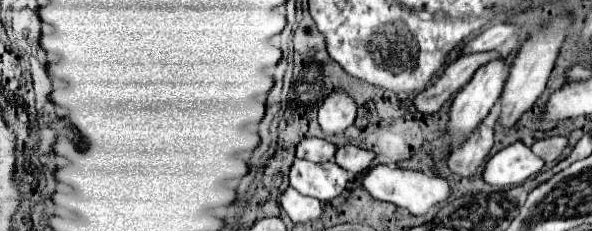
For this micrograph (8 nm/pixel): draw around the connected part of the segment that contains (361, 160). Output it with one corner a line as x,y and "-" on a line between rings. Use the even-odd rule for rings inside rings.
353,145
339,147
337,155
335,155
335,163
353,175
367,173
373,165
373,159
375,159
373,151
365,151
365,149
353,147

